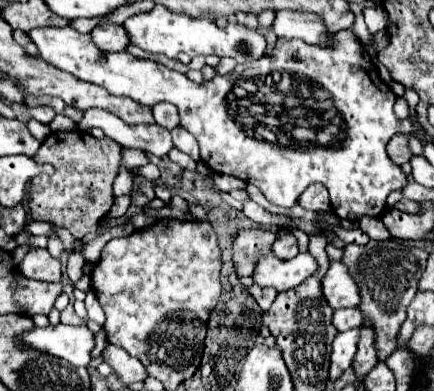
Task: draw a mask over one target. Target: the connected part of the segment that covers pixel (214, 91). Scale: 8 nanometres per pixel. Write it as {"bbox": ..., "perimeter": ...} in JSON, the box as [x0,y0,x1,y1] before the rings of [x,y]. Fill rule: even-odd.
{"bbox":[28,26,412,222],"perimeter":[[[68,26],[34,28],[28,32],[28,36],[38,46],[42,60],[84,82],[98,84],[114,96],[128,96],[142,106],[156,106],[158,102],[174,104],[178,108],[180,126],[194,134],[194,138],[198,140],[204,164],[216,174],[228,174],[244,182],[256,184],[260,192],[268,198],[268,202],[276,206],[292,208],[296,204],[296,198],[310,184],[320,182],[330,192],[334,214],[358,222],[362,216],[382,216],[386,210],[388,194],[396,188],[406,186],[406,174],[394,162],[390,162],[386,154],[386,144],[394,134],[410,134],[412,126],[408,120],[396,120],[392,112],[396,94],[392,94],[386,82],[382,82],[374,64],[370,60],[364,60],[360,40],[352,30],[340,30],[336,34],[330,34],[328,46],[308,44],[304,40],[278,40],[274,54],[270,56],[276,58],[276,72],[274,66],[268,66],[268,58],[254,60],[246,70],[240,68],[234,72],[234,76],[238,78],[236,86],[234,80],[229,82],[226,77],[218,75],[208,82],[196,84],[186,78],[186,74],[168,70],[158,62],[140,60],[126,52],[102,52],[94,46],[88,34],[78,34]]]}

